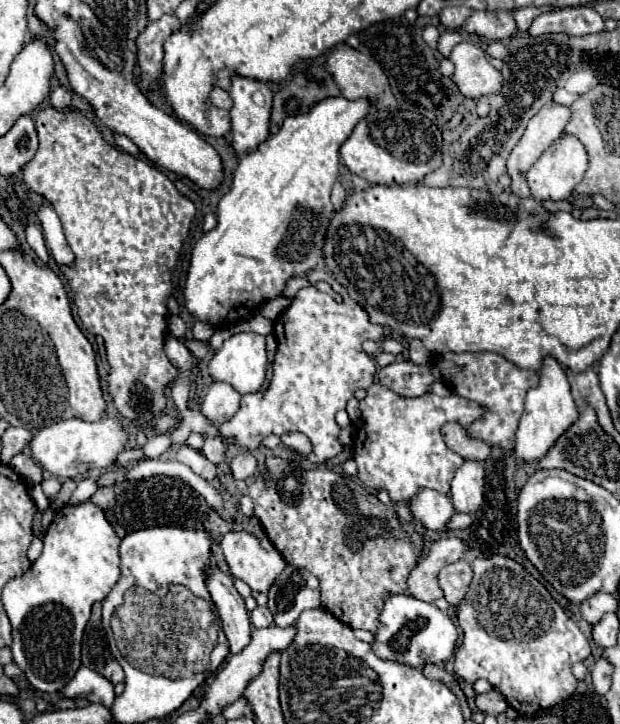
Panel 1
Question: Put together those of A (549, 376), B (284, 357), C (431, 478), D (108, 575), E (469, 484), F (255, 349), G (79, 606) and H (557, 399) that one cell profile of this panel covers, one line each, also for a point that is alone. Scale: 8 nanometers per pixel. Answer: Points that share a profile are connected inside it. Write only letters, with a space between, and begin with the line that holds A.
A H
B
C
D G
E
F

